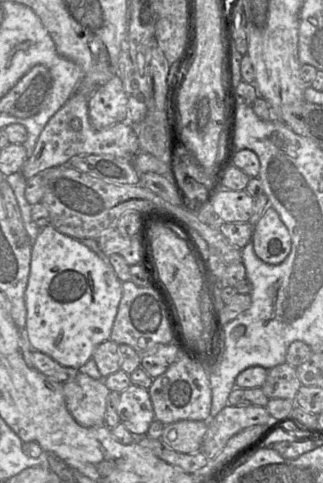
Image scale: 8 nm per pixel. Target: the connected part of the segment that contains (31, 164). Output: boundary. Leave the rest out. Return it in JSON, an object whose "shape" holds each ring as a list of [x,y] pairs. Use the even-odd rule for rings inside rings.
{"shape":[[[75,92],[50,118],[37,140],[33,154],[27,159],[20,171],[26,180],[47,169],[69,164],[74,156],[112,155],[133,160],[140,151],[137,135],[128,121],[117,123],[103,130],[96,130],[92,127],[88,114],[88,97],[83,93]],[[74,119],[79,120],[79,129],[71,127],[71,122]]]}

